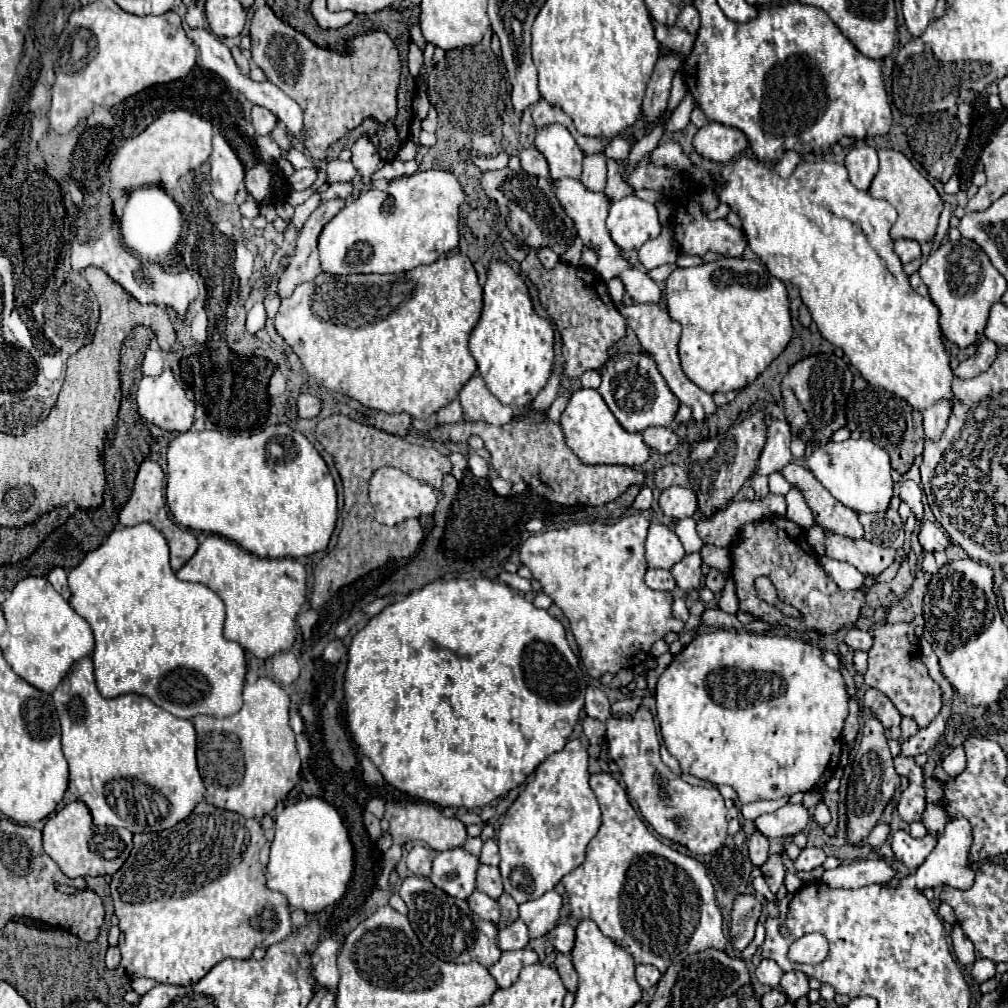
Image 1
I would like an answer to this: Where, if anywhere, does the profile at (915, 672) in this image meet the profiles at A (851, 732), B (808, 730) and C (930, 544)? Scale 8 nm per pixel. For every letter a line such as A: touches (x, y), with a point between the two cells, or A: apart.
A: apart
B: apart
C: apart

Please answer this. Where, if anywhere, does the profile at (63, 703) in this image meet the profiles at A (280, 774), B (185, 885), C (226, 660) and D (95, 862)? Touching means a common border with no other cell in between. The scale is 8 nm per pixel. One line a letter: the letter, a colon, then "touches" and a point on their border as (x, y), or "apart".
A: touches (197, 761)
B: touches (173, 825)
C: touches (134, 693)
D: touches (102, 825)

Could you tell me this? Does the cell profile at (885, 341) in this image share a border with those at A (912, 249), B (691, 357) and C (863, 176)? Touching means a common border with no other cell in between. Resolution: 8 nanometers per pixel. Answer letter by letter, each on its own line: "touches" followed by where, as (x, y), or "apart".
A: touches (896, 254)
B: touches (770, 272)
C: touches (850, 180)

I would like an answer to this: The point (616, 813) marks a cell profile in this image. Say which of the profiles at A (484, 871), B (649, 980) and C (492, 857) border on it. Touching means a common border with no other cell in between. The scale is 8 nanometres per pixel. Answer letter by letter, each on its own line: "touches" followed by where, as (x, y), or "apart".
A: apart
B: touches (651, 966)
C: apart

